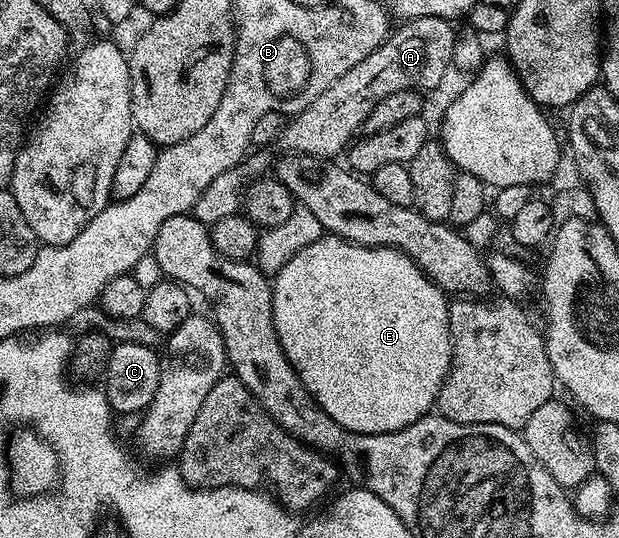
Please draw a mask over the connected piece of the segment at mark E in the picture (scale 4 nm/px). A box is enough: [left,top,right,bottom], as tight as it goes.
[272,234,452,432]

